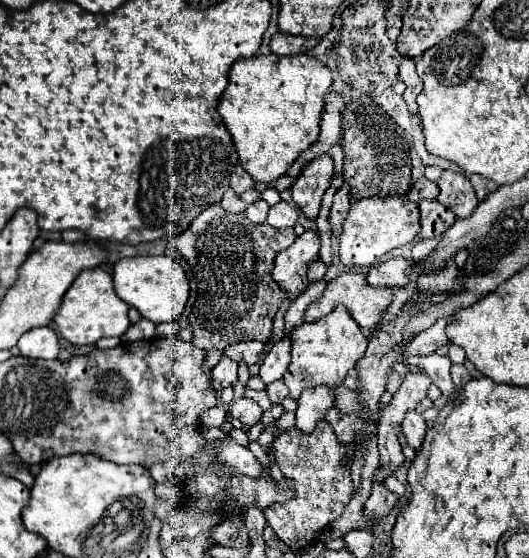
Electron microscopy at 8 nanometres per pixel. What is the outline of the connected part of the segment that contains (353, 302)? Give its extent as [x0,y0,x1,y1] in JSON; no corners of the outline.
[305,273,393,333]

